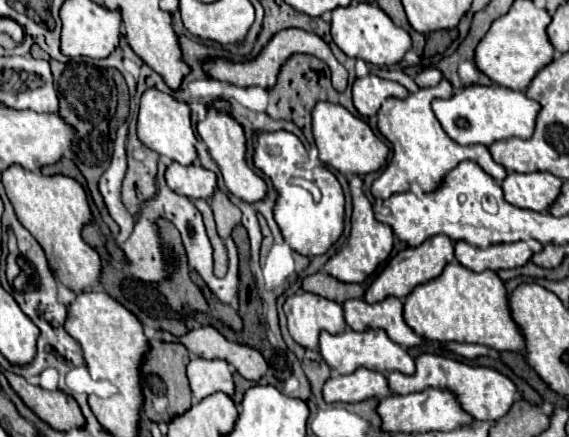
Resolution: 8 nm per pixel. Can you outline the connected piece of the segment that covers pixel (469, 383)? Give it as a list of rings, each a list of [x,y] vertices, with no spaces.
[[[422,354],[416,358],[416,374],[406,376],[406,374],[388,374],[388,384],[394,394],[412,394],[412,392],[422,392],[426,388],[446,388],[458,394],[460,404],[468,414],[472,414],[476,420],[498,420],[502,418],[510,406],[516,400],[516,386],[512,384],[510,378],[504,374],[484,368],[484,366],[470,366],[464,362],[458,362],[454,358],[446,356],[434,356],[434,354]]]

